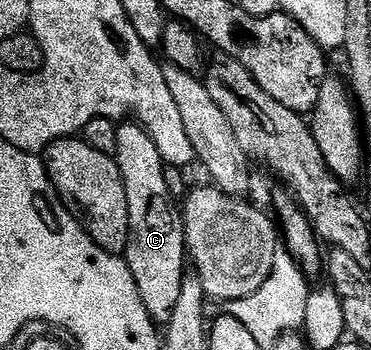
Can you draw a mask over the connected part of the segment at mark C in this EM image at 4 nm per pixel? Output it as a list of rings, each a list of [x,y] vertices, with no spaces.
[[[137,123],[118,126],[114,158],[125,183],[125,199],[129,203],[129,239],[125,260],[129,271],[133,271],[145,311],[149,311],[156,326],[163,327],[169,319],[173,319],[185,276],[183,264],[186,266],[189,261],[187,240],[183,234],[183,214],[165,183],[167,166],[161,159],[161,151],[157,151],[157,143],[153,143],[153,139],[149,139]]]

